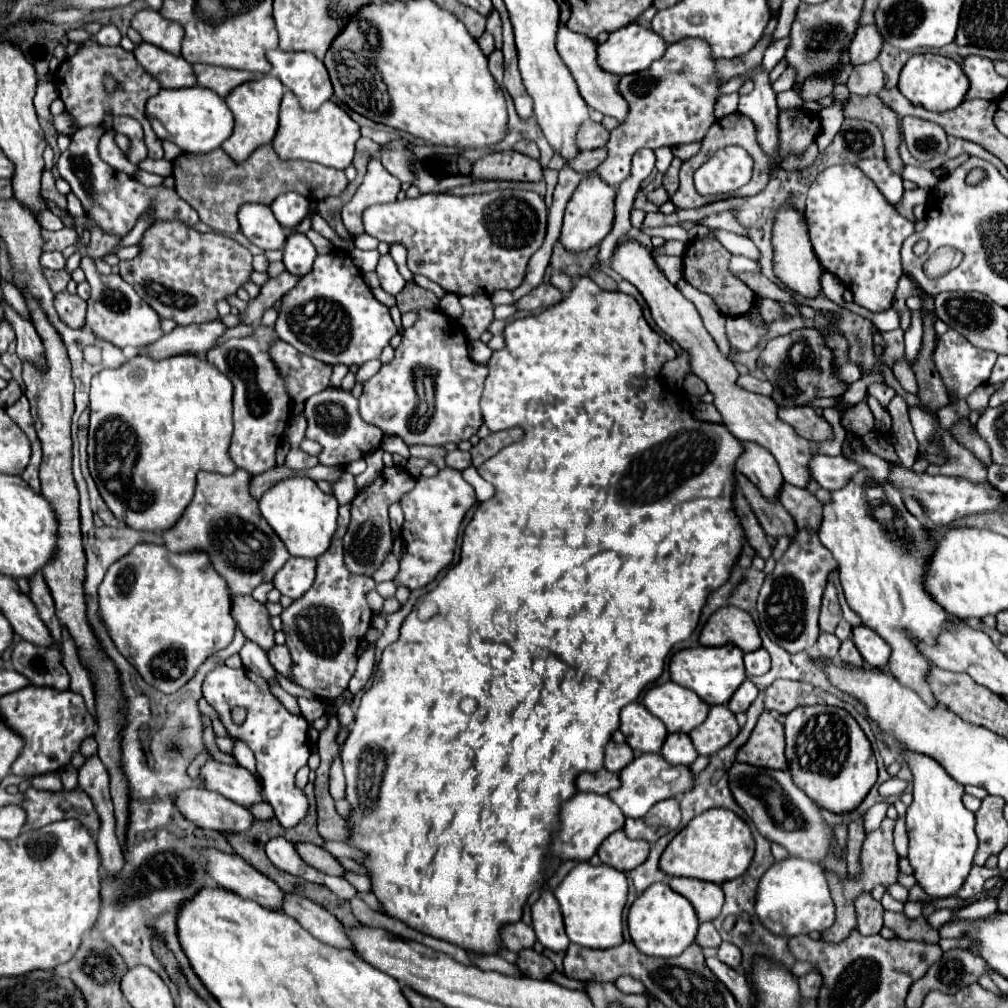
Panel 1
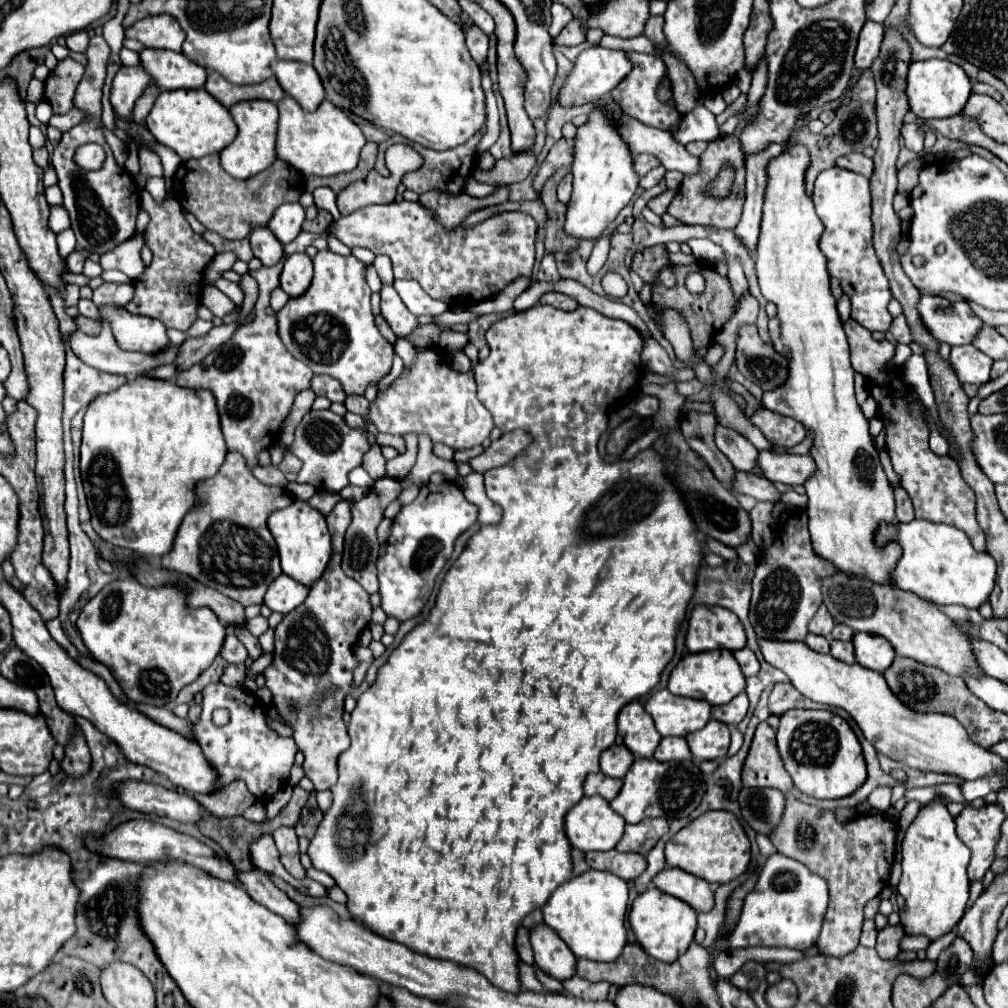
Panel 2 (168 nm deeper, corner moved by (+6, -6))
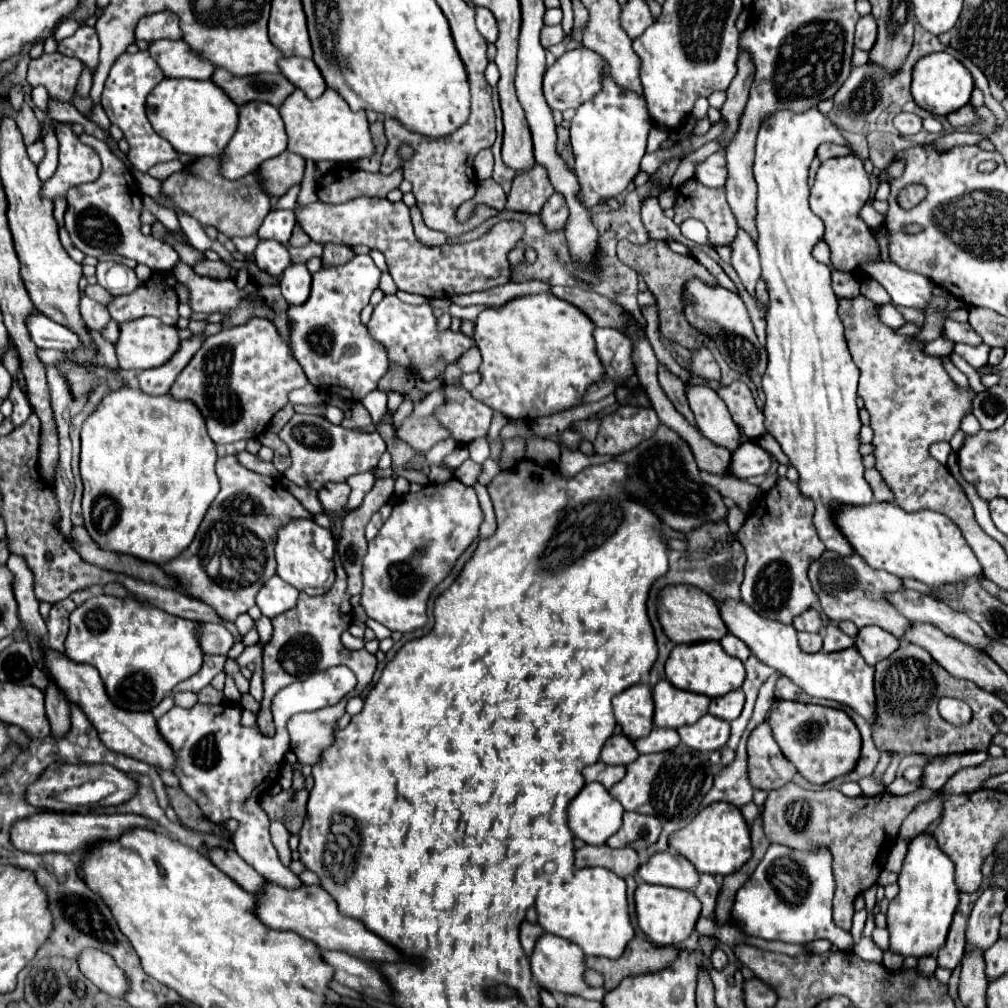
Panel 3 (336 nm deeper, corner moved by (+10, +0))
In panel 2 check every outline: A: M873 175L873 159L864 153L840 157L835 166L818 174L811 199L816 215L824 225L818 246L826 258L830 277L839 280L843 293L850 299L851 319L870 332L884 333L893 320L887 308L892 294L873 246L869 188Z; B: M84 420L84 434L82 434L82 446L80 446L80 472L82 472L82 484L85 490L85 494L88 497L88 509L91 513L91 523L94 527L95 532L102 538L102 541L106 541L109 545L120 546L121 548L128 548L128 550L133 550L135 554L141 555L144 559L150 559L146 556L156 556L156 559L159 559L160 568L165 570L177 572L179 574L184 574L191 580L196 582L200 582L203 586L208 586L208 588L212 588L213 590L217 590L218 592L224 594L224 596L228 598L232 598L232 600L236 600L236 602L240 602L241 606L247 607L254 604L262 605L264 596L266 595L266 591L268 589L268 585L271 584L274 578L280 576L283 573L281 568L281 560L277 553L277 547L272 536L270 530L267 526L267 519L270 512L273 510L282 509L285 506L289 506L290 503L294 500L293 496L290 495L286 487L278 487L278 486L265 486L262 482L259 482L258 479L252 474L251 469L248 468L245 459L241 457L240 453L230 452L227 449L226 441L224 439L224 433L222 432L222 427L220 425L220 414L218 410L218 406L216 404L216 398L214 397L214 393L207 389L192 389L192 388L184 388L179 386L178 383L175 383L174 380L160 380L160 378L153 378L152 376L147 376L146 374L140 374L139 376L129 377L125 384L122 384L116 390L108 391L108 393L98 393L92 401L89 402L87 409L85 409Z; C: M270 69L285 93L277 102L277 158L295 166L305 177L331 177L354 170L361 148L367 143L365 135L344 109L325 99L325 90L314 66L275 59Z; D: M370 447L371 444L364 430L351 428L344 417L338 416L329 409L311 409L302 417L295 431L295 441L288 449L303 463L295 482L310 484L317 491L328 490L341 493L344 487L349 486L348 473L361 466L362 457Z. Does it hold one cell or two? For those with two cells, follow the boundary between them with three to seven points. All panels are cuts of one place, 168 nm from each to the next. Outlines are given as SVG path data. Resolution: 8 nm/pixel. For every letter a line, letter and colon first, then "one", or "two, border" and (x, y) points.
A: two, border (835, 166), (838, 165), (860, 173), (868, 179)
B: two, border (229, 451), (215, 474), (194, 485), (196, 502), (181, 520), (170, 549), (158, 558)
C: two, border (285, 95), (289, 95), (305, 111), (314, 110), (324, 98)
D: one

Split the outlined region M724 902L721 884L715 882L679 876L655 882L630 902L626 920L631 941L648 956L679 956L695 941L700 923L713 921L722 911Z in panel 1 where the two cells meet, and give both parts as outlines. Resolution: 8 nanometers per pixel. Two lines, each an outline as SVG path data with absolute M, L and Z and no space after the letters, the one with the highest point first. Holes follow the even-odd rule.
M671 876L666 882L692 903L700 922L713 921L722 911L725 894L721 884L679 876Z
M655 882L630 902L627 927L631 941L648 956L672 958L682 954L696 939L700 921L697 912L684 896L672 890L667 882Z

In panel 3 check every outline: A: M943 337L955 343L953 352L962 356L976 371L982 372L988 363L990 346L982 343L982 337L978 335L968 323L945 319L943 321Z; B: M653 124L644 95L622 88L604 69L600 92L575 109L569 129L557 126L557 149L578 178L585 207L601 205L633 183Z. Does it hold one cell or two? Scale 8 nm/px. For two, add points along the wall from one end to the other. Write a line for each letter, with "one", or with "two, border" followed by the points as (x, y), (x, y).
A: two, border (955, 343), (969, 344), (982, 344)
B: two, border (569, 129), (568, 135), (574, 161), (572, 167)

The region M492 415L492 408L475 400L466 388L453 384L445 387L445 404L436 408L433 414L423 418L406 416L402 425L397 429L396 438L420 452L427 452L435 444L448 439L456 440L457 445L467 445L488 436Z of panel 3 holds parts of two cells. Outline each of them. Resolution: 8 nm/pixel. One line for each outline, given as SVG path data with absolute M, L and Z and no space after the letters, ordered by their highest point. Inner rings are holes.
M453 384L445 387L445 404L436 408L435 417L439 420L444 428L451 432L451 439L456 440L457 445L469 444L480 438L488 436L493 411L486 404L475 400L471 392L464 387L457 387Z
M434 413L423 418L408 415L397 429L396 438L414 450L427 452L435 444L451 439L451 432L440 424Z

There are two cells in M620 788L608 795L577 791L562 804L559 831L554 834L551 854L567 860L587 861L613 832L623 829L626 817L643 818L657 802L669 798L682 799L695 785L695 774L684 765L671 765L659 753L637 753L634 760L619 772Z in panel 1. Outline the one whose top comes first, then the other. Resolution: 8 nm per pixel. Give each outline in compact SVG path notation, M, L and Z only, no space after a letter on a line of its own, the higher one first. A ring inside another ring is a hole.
M637 753L634 760L619 772L620 788L611 790L608 798L615 802L625 817L643 818L657 802L669 798L682 799L695 785L695 774L684 765L671 765L659 753Z
M577 791L570 800L562 804L559 815L559 831L554 834L551 854L562 856L560 862L567 860L587 861L597 853L597 849L613 832L623 829L625 815L608 795Z

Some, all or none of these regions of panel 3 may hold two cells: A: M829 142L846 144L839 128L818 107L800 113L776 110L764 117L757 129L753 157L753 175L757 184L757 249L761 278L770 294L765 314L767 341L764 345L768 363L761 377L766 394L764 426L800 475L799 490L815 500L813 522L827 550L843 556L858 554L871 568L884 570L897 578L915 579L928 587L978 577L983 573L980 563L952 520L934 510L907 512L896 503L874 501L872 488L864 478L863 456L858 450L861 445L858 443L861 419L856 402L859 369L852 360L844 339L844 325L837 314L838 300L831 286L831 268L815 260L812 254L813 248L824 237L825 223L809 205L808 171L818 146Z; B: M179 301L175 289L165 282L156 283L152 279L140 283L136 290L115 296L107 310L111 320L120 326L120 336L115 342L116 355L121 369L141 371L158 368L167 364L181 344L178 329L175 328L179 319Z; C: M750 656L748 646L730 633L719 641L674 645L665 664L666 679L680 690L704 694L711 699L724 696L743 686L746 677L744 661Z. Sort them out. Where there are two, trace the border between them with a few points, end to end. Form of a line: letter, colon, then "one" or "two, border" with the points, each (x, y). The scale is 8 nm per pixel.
A: two, border (873, 501), (861, 505), (833, 501), (829, 505), (831, 519), (835, 527), (854, 552)
B: two, border (118, 324), (151, 315), (168, 325), (174, 326)
C: two, border (719, 641), (721, 647), (726, 652), (737, 657), (743, 663)

